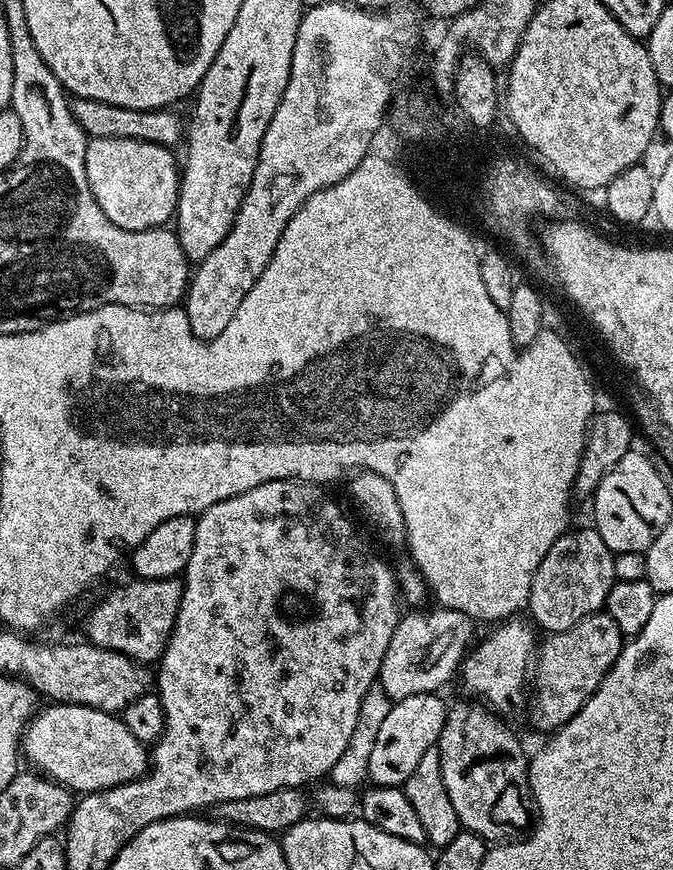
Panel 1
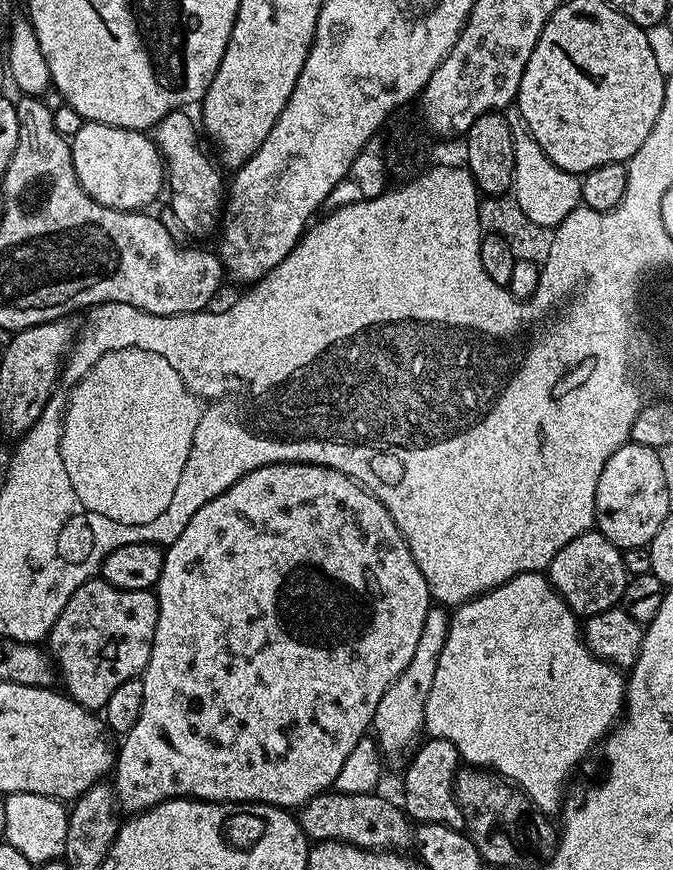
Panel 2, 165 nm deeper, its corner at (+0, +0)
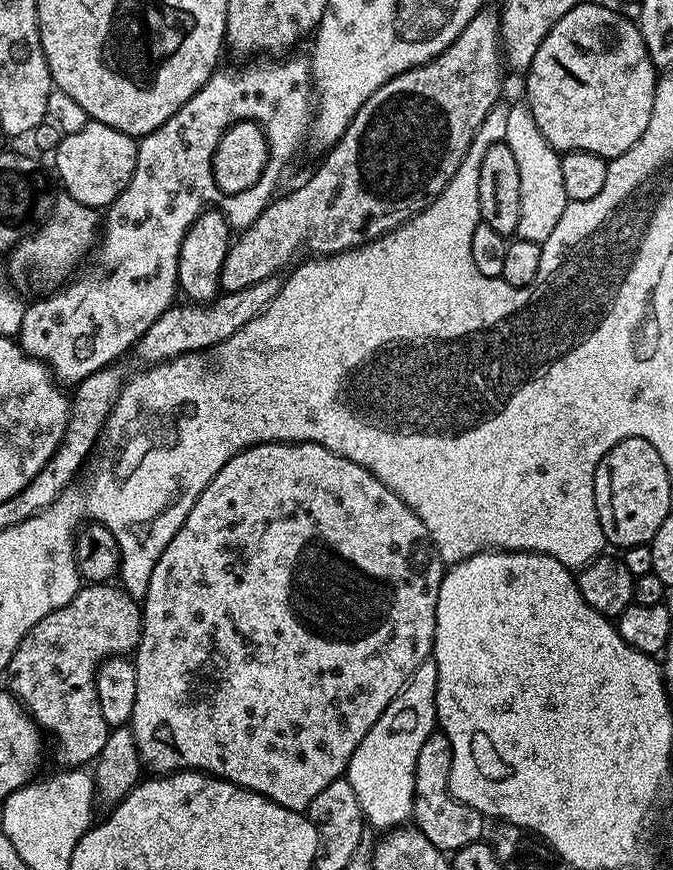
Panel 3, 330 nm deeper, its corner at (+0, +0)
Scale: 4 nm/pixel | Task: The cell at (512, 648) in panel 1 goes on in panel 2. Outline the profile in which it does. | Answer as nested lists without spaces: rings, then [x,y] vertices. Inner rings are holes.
[[[523,572],[502,582],[502,586],[491,588],[490,591],[466,601],[451,613],[445,645],[442,646],[441,654],[438,655],[437,669],[434,671],[434,686],[430,686],[430,694],[426,694],[423,731],[428,732],[429,737],[437,740],[454,742],[461,761],[465,765],[491,770],[497,776],[503,776],[509,784],[519,788],[531,800],[534,807],[540,809],[541,812],[545,814],[559,813],[566,789],[569,787],[569,785],[567,786],[568,775],[591,754],[592,747],[595,744],[597,747],[621,719],[624,711],[625,687],[625,673],[615,664],[610,664],[607,660],[599,660],[585,646],[578,617],[570,610],[570,606],[566,606],[564,599],[556,593],[547,575],[544,572]]]

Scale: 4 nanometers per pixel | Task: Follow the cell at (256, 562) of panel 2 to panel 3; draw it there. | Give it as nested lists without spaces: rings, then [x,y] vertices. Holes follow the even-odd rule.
[[[255,444],[253,448],[242,450],[234,458],[230,458],[230,462],[226,462],[226,466],[222,466],[222,470],[218,470],[218,474],[214,474],[214,478],[206,486],[206,490],[202,490],[202,494],[194,502],[190,514],[186,514],[186,522],[182,522],[178,534],[174,534],[174,538],[170,538],[166,550],[162,550],[162,554],[154,566],[154,574],[150,574],[150,586],[142,598],[140,644],[134,653],[134,663],[138,674],[138,698],[134,698],[134,714],[130,721],[141,765],[147,771],[149,768],[149,773],[152,774],[207,772],[209,776],[229,780],[232,784],[262,794],[267,800],[273,800],[278,806],[286,806],[295,812],[304,812],[314,798],[322,790],[325,790],[326,786],[347,773],[350,758],[354,754],[354,750],[358,750],[358,742],[362,742],[362,738],[366,738],[366,734],[374,726],[374,722],[378,722],[378,718],[386,710],[386,706],[390,706],[392,699],[404,691],[404,685],[418,669],[419,664],[431,657],[434,626],[436,625],[438,586],[442,582],[445,571],[446,565],[436,553],[436,547],[432,544],[432,539],[422,518],[418,518],[418,514],[414,514],[414,510],[410,510],[410,506],[406,506],[406,502],[402,502],[402,498],[398,498],[398,494],[394,494],[394,490],[390,490],[377,476],[370,474],[370,470],[358,466],[358,462],[350,462],[350,458],[342,458],[338,454],[326,450],[326,446],[321,444]]]

